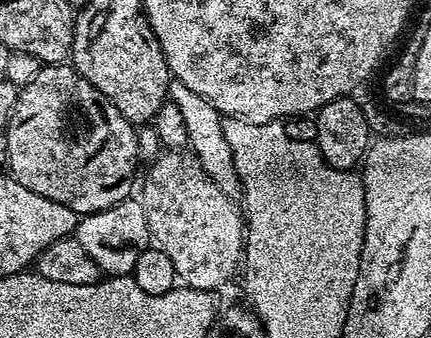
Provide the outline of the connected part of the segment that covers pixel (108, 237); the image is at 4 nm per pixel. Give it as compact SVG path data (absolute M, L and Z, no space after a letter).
M119 198L112 206L105 207L91 215L83 215L78 220L76 238L80 245L96 261L99 272L103 276L130 275L136 261L151 246L148 217L144 213L144 205L137 199Z

